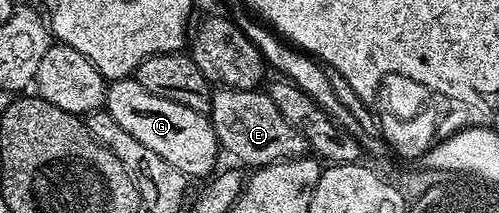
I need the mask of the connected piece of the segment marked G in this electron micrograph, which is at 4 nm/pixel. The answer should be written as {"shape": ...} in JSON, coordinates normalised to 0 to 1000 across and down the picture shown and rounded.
{"shape":[[[269,362],[232,366],[212,408],[210,512],[251,620],[283,657],[291,695],[315,714],[323,751],[339,751],[339,770],[377,840],[413,840],[433,793],[431,756],[443,728],[443,690],[417,540],[387,526],[387,507],[371,507],[371,488],[355,488],[349,469],[307,451],[307,432],[291,432]]]}

